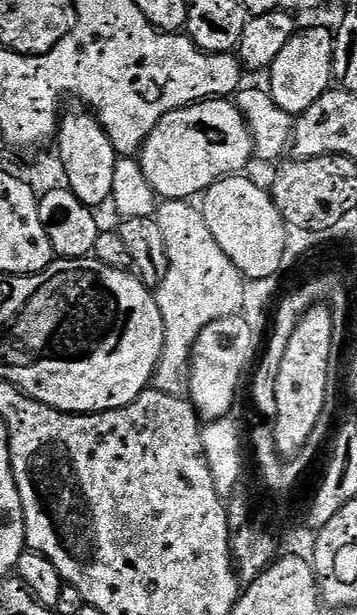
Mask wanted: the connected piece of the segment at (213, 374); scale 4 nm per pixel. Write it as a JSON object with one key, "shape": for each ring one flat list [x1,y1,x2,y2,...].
{"shape":[[242,316,224,318,203,328,199,340,193,346,191,381,188,389,198,419,206,423,218,422,234,413,232,410,237,402,237,389,241,386,241,377,253,358,253,343,255,337,247,320]]}

